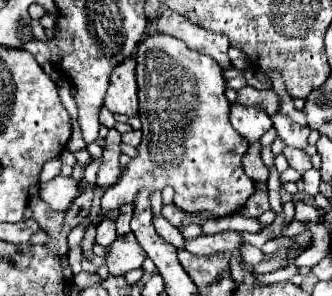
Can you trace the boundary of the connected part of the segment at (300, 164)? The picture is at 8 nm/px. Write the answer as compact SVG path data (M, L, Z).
M286 146L282 154L286 156L288 164L290 164L296 172L300 172L300 174L304 174L308 168L312 168L312 164L310 164L310 156L308 156L304 150L298 150L298 148L290 148L290 146Z

